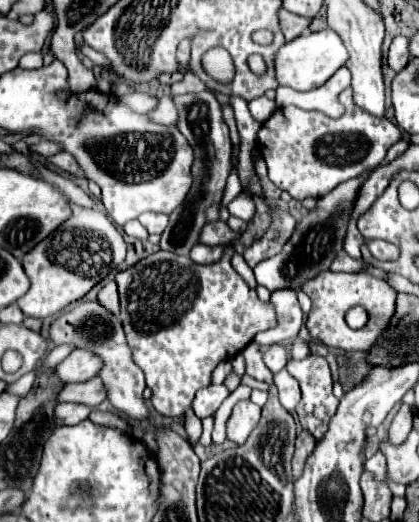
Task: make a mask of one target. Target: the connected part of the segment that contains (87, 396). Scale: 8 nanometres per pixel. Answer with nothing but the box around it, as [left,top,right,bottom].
[59,376,105,408]

